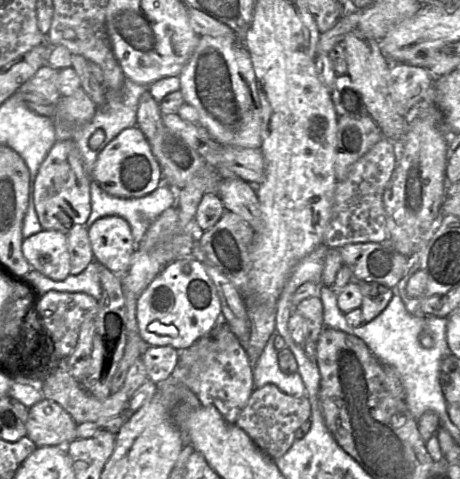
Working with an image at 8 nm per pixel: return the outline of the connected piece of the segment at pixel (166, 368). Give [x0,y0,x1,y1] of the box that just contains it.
[141,346,179,383]

